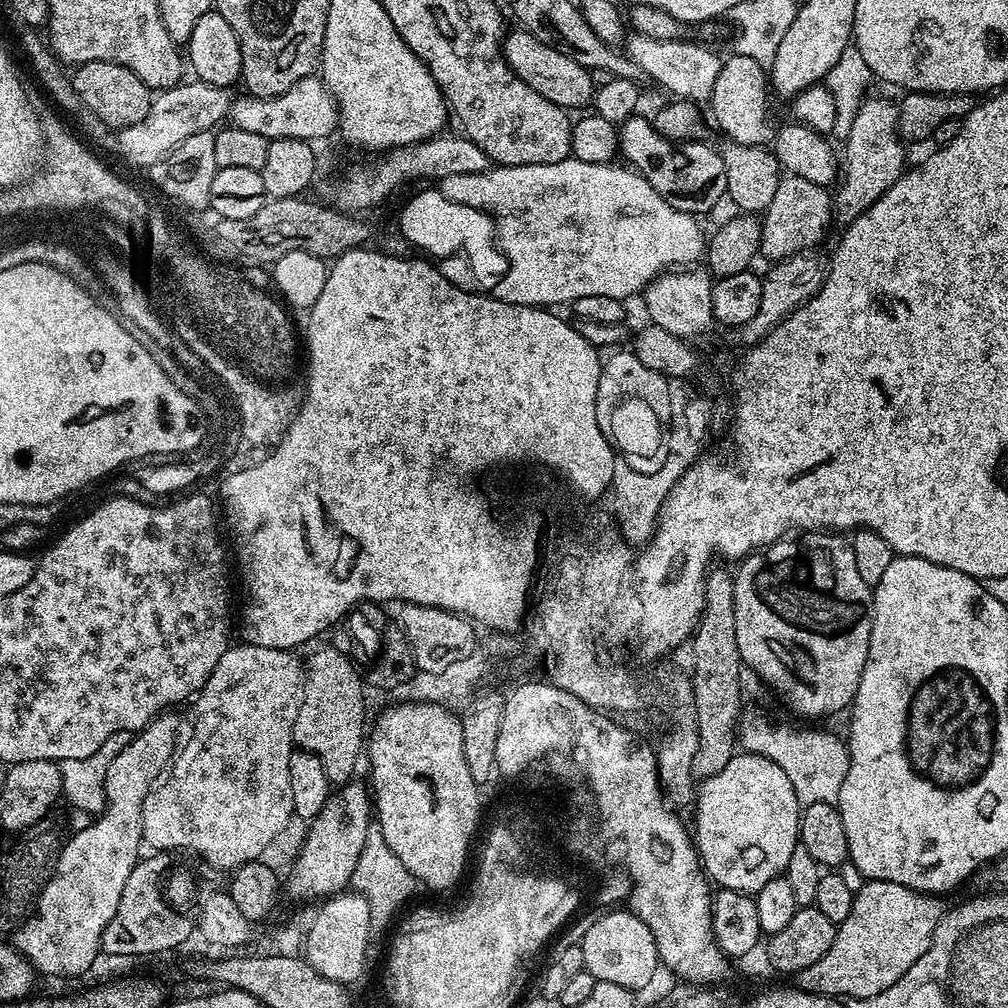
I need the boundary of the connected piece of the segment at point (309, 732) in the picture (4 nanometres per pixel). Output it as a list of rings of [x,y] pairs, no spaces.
[[[322,648],[314,653],[305,665],[303,700],[299,707],[298,718],[292,727],[293,743],[301,750],[313,753],[326,770],[329,783],[342,786],[353,779],[358,756],[363,753],[366,740],[366,700],[364,698],[364,680],[354,668],[355,663],[334,648]]]

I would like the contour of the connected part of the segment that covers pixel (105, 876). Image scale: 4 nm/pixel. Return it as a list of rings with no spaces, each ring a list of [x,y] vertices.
[[[165,710],[153,718],[146,727],[133,735],[129,745],[110,762],[105,776],[106,809],[85,829],[73,831],[72,837],[63,841],[56,868],[45,882],[32,915],[16,929],[14,947],[21,956],[28,959],[37,973],[44,975],[45,972],[48,976],[80,976],[83,972],[90,971],[96,956],[101,955],[102,930],[106,930],[110,918],[114,918],[114,910],[118,910],[118,898],[122,898],[122,890],[126,887],[126,878],[130,878],[130,870],[134,870],[136,861],[142,856],[140,840],[145,839],[142,826],[144,799],[157,778],[164,775],[168,765],[172,763],[172,757],[178,748],[176,735],[180,732],[180,720],[174,713],[175,711]]]

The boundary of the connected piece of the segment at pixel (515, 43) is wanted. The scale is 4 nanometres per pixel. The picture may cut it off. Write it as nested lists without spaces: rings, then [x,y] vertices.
[[[523,30],[515,31],[509,31],[503,37],[502,51],[504,61],[508,63],[512,73],[518,79],[526,82],[526,86],[530,86],[530,90],[542,94],[542,98],[554,102],[565,110],[573,110],[572,108],[580,108],[583,104],[591,105],[593,103],[594,81],[589,69],[578,66],[578,62],[574,62],[574,58],[554,50],[554,46],[546,46],[546,42],[534,38],[534,34]]]

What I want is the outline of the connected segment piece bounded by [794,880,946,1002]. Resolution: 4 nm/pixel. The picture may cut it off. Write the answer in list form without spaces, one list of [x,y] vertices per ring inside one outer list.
[[[870,880],[861,885],[855,889],[850,914],[836,925],[830,950],[826,950],[814,966],[795,973],[795,987],[803,992],[847,998],[852,1002],[869,1000],[894,986],[894,982],[930,950],[934,930],[946,911],[939,895],[915,892],[898,886],[898,882],[885,880]]]

